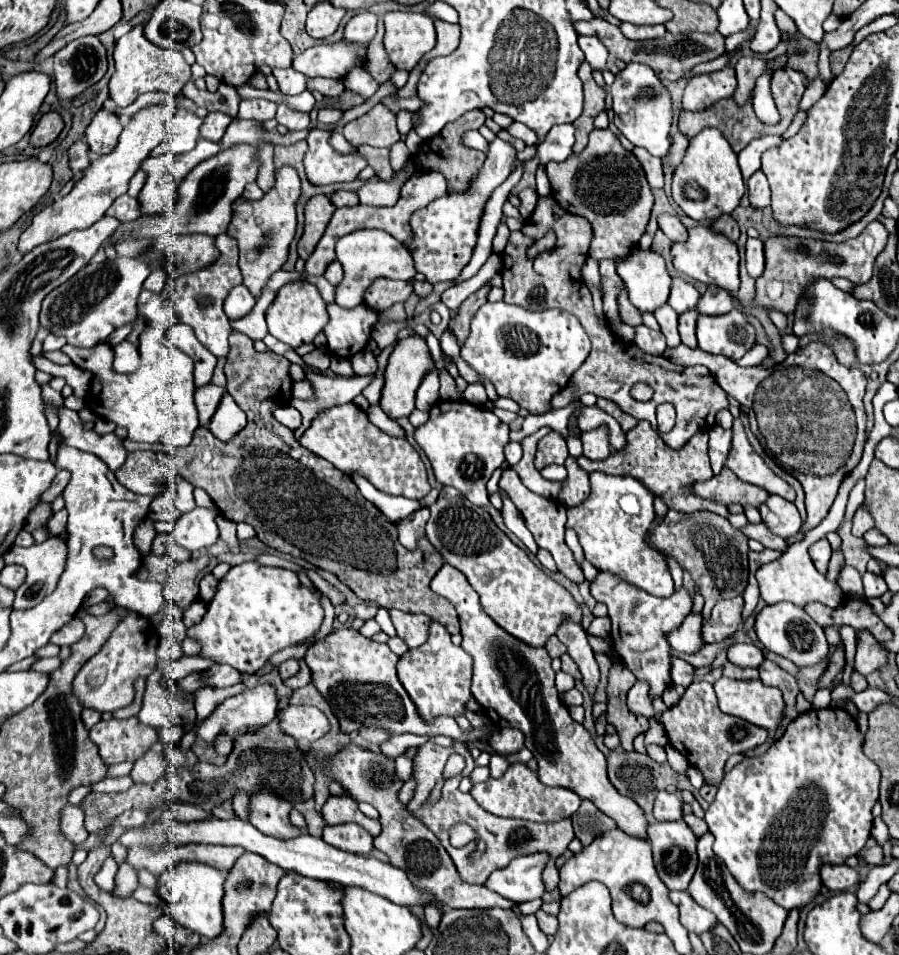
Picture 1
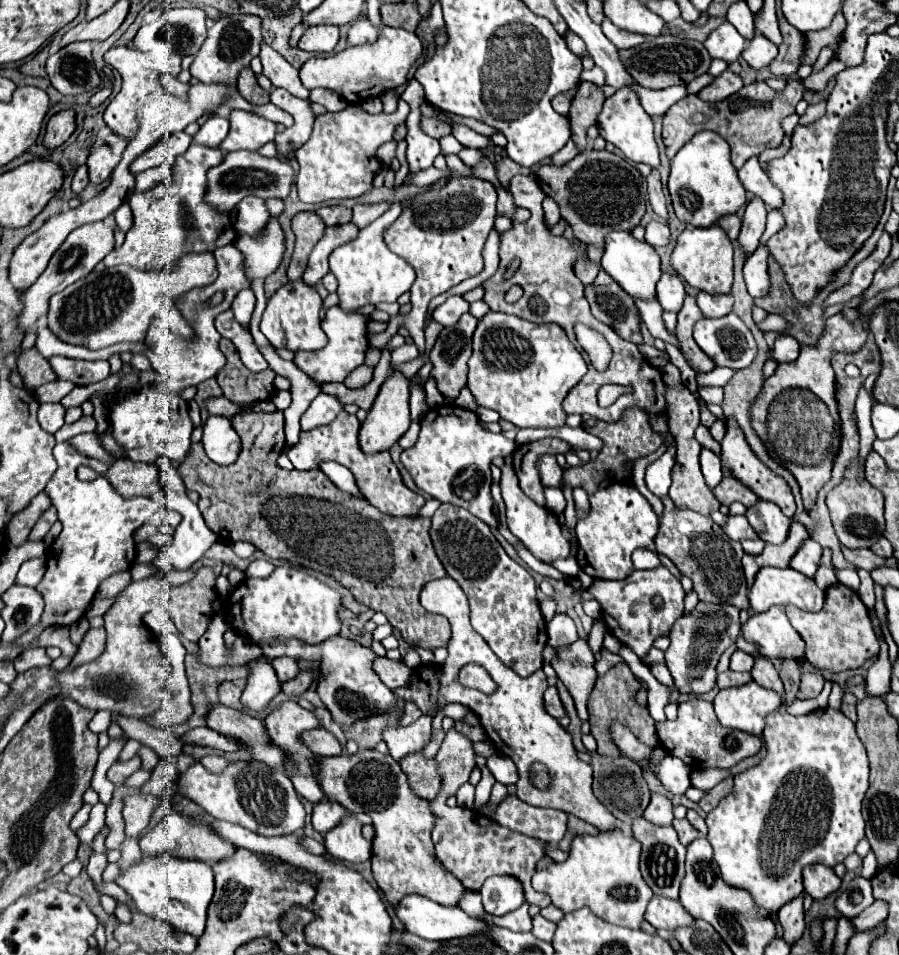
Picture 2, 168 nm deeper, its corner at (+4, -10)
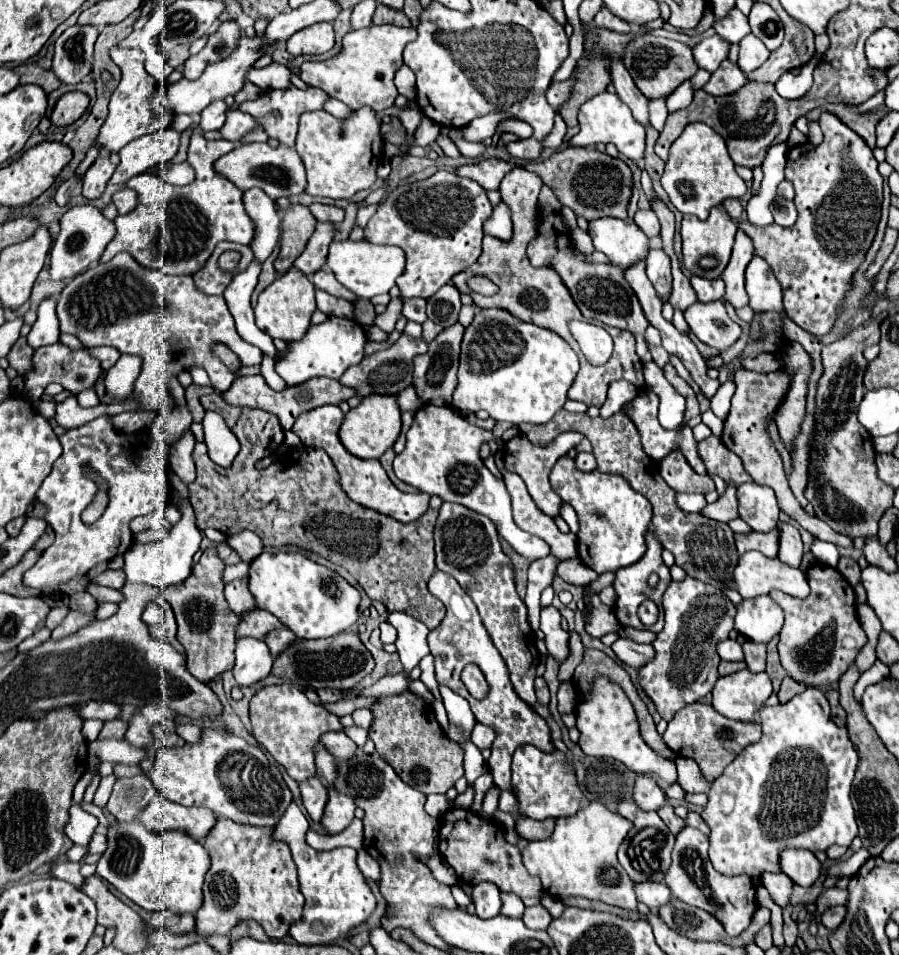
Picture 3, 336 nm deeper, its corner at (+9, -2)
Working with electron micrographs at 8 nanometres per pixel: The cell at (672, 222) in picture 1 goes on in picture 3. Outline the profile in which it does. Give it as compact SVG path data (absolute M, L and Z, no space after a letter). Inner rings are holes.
M637 210L637 214L635 214L635 224L643 230L643 234L645 234L647 238L659 236L659 220L657 220L655 212L651 212L651 210Z

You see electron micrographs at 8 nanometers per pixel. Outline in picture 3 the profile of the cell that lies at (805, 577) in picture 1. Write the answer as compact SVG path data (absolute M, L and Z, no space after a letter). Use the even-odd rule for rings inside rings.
M747 552L739 558L735 586L747 600L769 594L771 590L781 590L795 598L809 596L807 576L799 568L791 568L779 558L767 558L761 552Z

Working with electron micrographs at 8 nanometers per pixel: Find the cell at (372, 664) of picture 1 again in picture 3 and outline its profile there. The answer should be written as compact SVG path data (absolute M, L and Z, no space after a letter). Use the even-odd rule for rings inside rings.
M251 610L251 612L239 614L237 638L251 636L251 638L265 640L265 636L275 628L285 628L277 616L273 616L271 612L265 612L265 610Z

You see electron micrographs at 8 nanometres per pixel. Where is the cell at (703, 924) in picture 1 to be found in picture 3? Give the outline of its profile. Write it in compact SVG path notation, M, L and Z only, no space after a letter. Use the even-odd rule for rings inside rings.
M641 882L637 884L635 892L639 902L647 904L649 908L661 908L671 900L671 892L665 882Z

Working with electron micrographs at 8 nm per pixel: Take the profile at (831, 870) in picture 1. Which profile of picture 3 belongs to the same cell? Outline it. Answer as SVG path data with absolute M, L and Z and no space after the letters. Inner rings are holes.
M787 850L781 856L783 872L799 886L809 888L821 876L821 862L813 852L807 850Z

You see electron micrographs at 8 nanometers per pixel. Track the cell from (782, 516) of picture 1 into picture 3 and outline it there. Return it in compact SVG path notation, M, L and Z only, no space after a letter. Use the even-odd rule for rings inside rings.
M749 482L737 488L737 498L739 498L739 516L755 532L771 532L777 526L779 506L771 488Z

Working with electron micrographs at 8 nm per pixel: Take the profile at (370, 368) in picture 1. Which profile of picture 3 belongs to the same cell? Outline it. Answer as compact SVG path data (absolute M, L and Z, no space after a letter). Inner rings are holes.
M401 334L401 338L395 344L391 344L387 350L365 356L359 364L347 368L347 372L339 378L339 382L343 386L355 388L361 396L367 396L367 394L399 394L403 388L407 388L411 384L413 356L423 354L423 352L427 352L427 344L421 338L413 340L413 338L407 338L407 336Z

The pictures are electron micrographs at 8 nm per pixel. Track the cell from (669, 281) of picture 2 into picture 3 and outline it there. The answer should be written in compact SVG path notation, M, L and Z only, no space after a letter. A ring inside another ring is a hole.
M651 250L647 260L647 276L653 284L653 288L657 290L661 300L669 300L671 296L671 260L663 250Z

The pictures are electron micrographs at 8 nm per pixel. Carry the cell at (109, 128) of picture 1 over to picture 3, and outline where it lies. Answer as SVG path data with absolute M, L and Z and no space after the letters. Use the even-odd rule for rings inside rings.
M107 154L97 156L97 160L93 162L93 166L87 170L87 174L83 178L83 196L99 198L105 190L105 184L109 182L113 170L115 170L115 164L111 162L111 158Z

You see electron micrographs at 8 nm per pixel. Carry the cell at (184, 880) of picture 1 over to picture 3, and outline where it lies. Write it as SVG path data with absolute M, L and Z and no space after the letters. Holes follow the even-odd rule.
M139 822L131 824L117 824L109 828L107 832L107 850L97 862L97 874L103 876L109 884L113 884L121 894L125 894L129 900L133 900L137 906L145 908L148 912L163 911L171 914L197 914L197 910L203 906L203 880L209 870L209 856L201 842L195 842L185 832L173 830L173 832L161 832L153 834L147 832Z

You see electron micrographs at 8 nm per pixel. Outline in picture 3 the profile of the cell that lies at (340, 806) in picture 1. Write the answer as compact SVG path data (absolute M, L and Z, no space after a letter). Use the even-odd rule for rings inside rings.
M311 778L301 786L301 796L303 796L303 806L307 810L307 814L311 816L313 822L319 822L321 816L323 816L323 810L325 810L325 804L329 800L329 794L327 794L327 788L319 782L319 778Z

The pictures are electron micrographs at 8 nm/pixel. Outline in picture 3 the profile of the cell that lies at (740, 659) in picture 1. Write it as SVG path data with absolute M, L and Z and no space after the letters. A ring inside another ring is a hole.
M723 640L717 648L721 660L743 660L743 648L737 640Z

